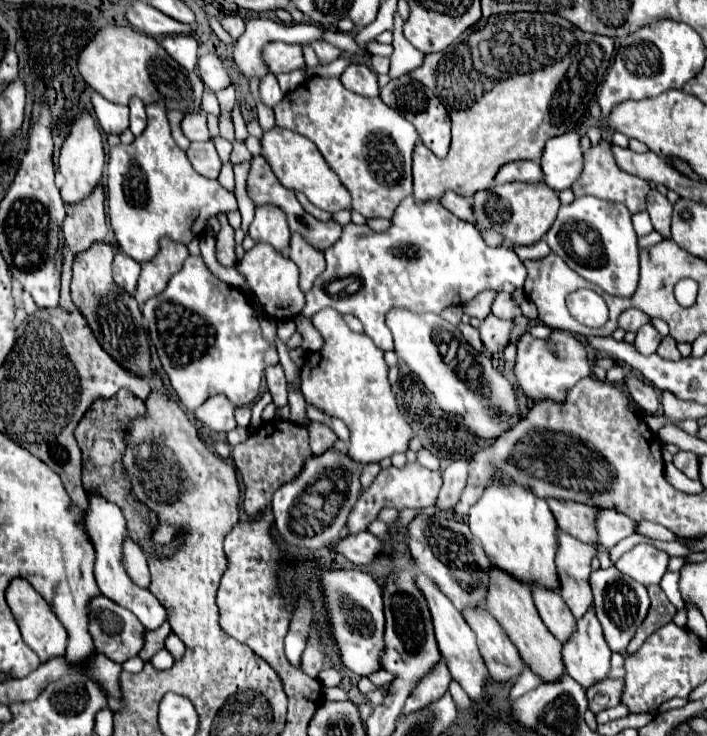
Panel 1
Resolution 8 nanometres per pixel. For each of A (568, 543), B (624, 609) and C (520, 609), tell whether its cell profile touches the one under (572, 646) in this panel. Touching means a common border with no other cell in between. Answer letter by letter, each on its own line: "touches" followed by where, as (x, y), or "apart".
A: touches (586, 613)
B: touches (602, 630)
C: touches (563, 659)

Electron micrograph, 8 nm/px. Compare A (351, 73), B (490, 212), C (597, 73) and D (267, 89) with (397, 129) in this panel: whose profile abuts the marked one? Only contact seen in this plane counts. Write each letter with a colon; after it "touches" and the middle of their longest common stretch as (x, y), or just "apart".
A: touches (354, 91)
B: apart
C: touches (412, 167)
D: touches (279, 101)

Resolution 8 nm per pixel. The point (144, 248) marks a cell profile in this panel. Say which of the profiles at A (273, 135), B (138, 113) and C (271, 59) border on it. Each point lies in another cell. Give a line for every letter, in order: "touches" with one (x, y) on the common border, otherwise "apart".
A: apart
B: touches (146, 121)
C: apart

